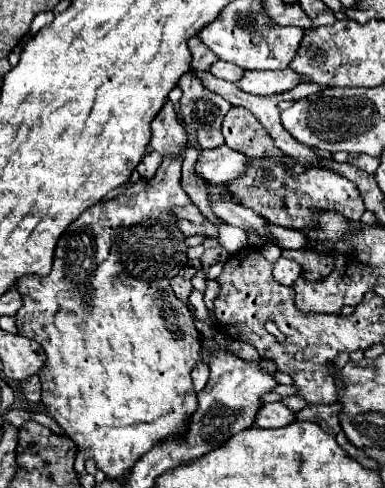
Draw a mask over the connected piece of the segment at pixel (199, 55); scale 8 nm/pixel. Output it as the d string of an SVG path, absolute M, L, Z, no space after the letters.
M191 37L189 39L189 51L193 55L193 63L191 63L193 69L207 71L211 67L211 63L217 61L217 57L213 55L213 51L209 47L205 47L197 37Z

